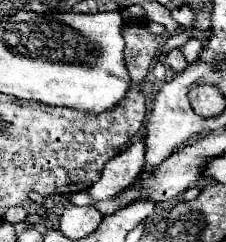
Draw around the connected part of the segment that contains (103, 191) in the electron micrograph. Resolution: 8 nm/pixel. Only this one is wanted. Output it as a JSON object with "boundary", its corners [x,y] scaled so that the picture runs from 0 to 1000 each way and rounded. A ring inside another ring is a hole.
{"boundary":[[[602,579],[566,620],[513,636],[451,702],[451,736],[389,785],[398,810],[416,826],[469,826],[478,810],[504,810],[593,760],[646,678],[637,640],[642,595],[628,579]]]}

